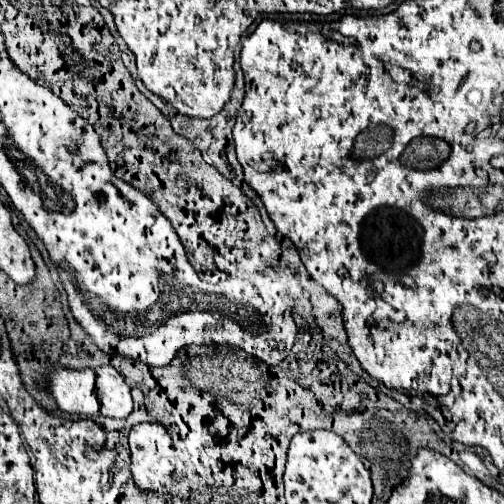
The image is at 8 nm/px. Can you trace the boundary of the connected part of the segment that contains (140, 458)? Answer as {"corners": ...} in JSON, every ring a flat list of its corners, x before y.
{"corners":[[152,423,134,425,130,431,130,451,130,471,136,485,144,491,158,491,174,463,172,441,166,429]]}

